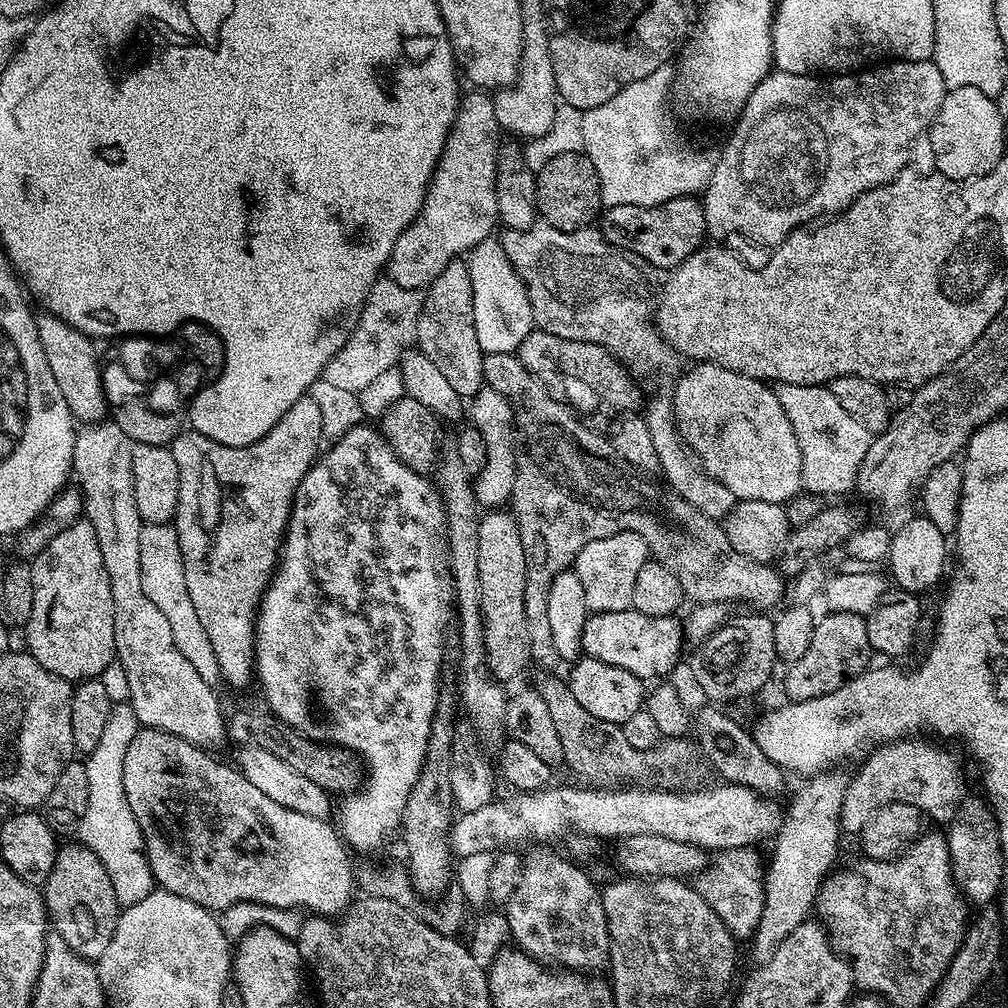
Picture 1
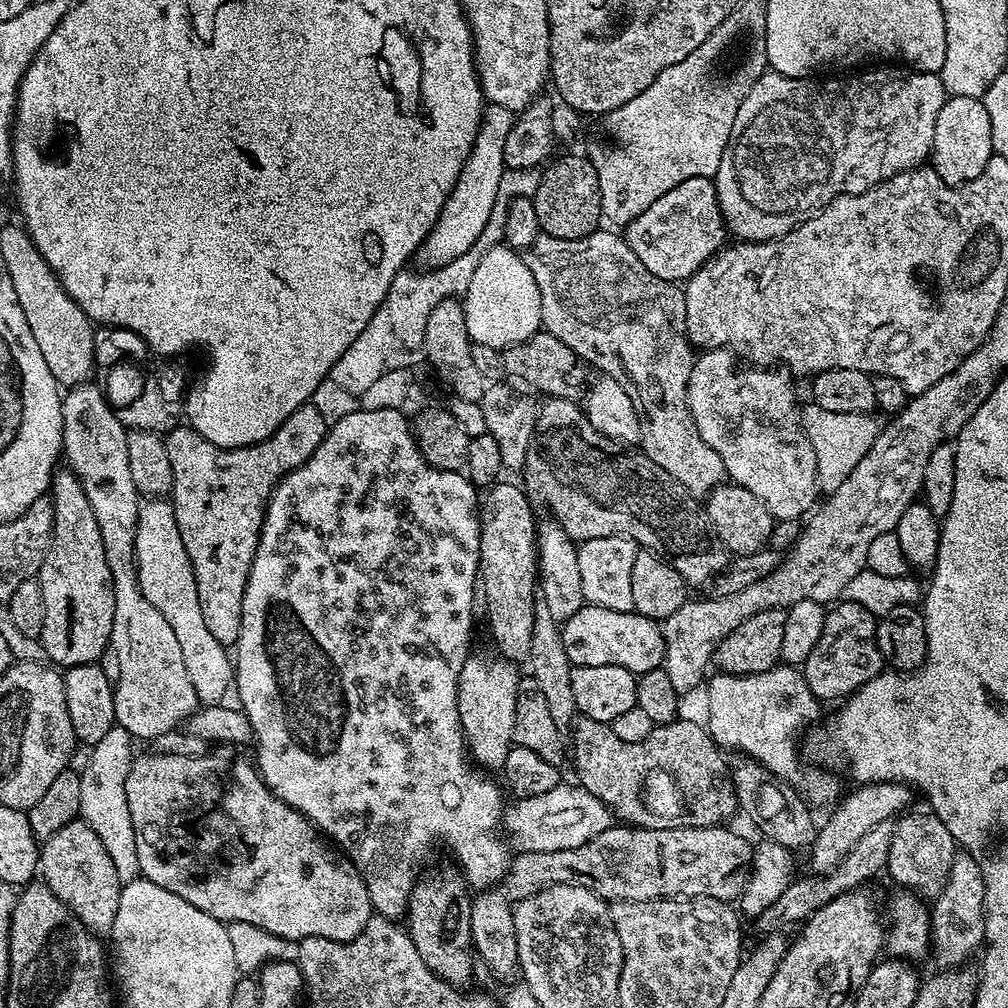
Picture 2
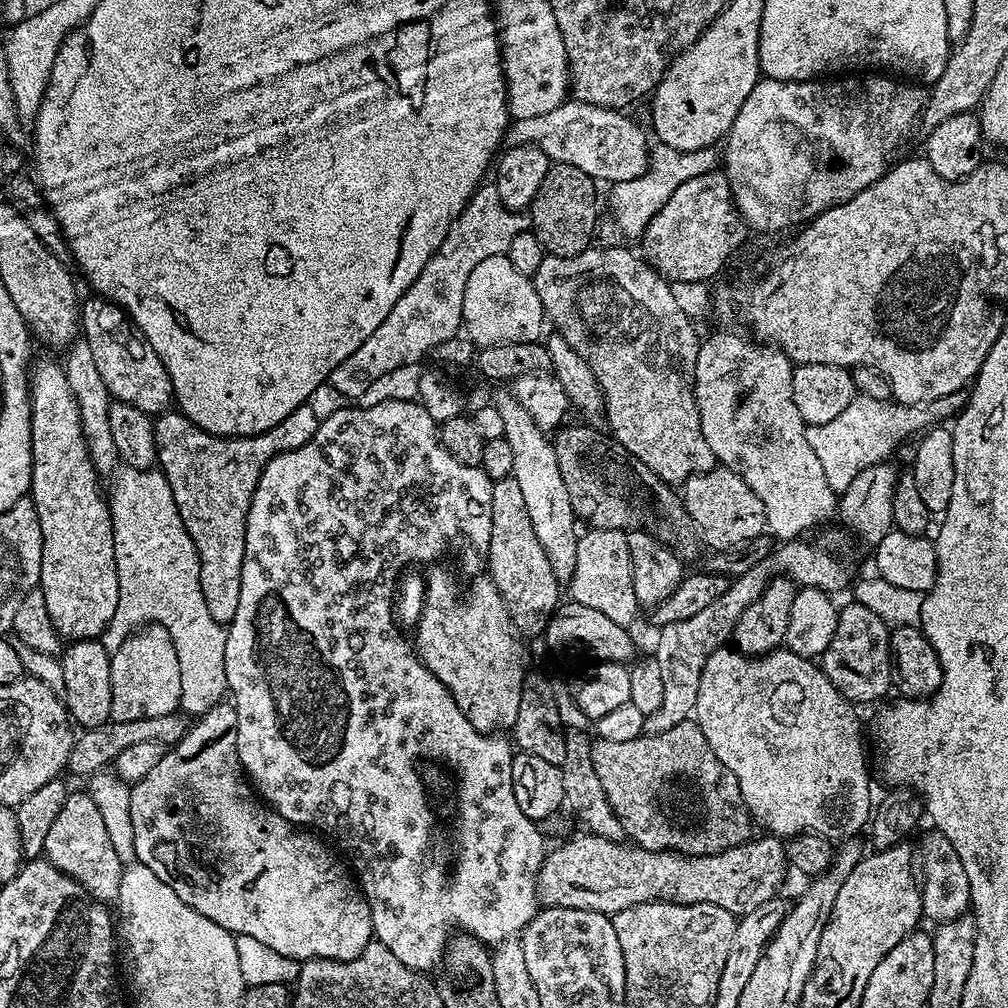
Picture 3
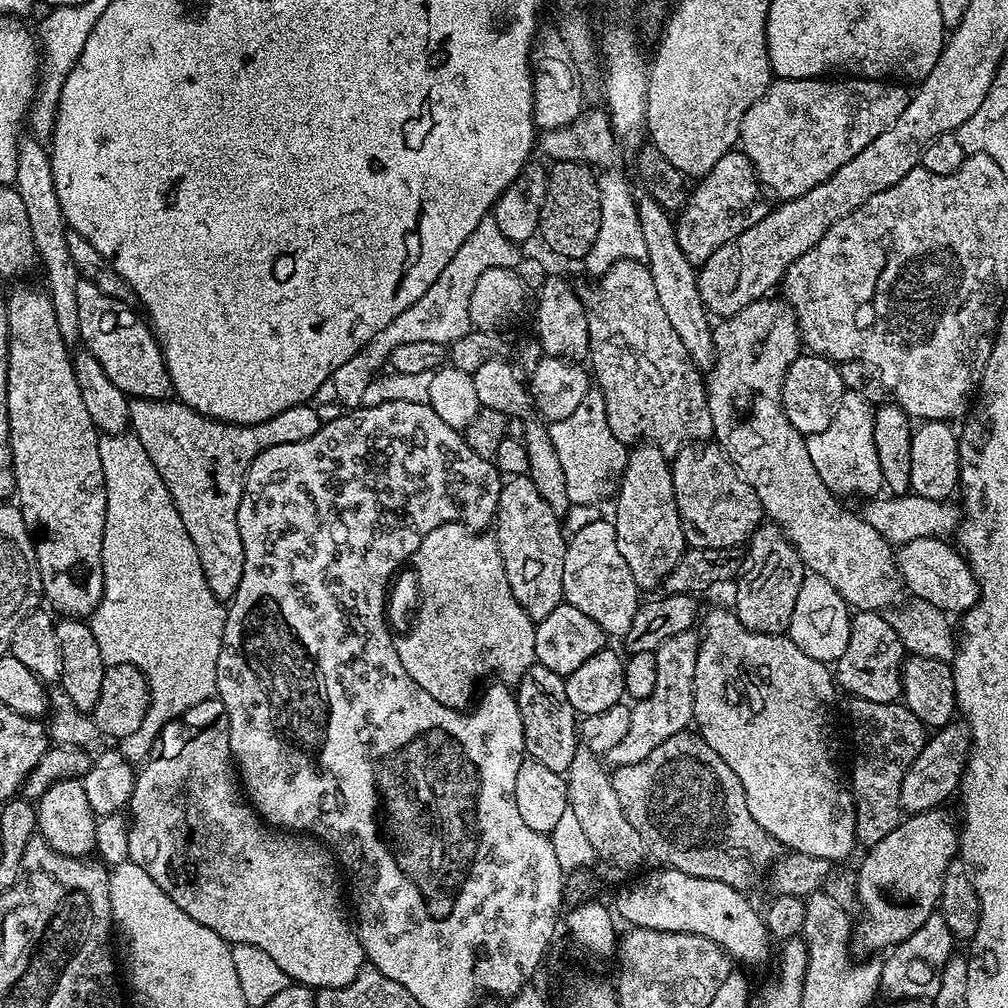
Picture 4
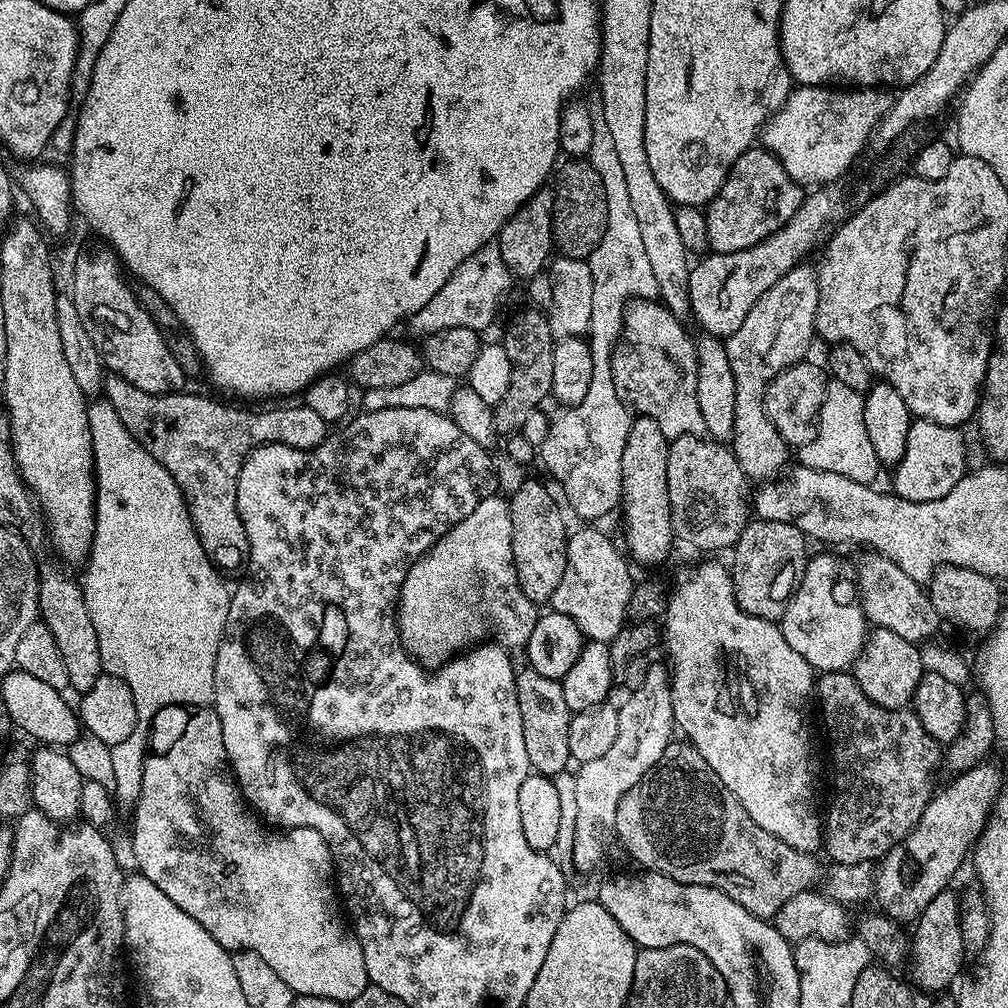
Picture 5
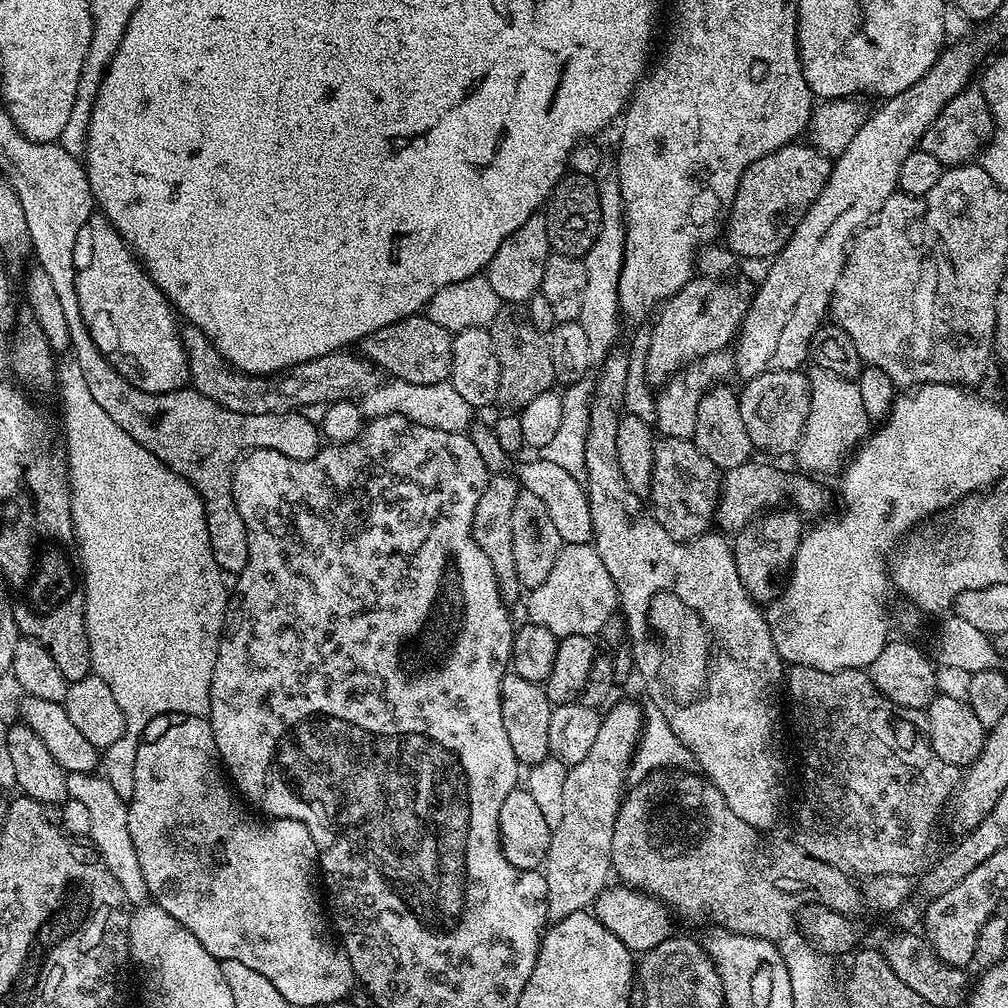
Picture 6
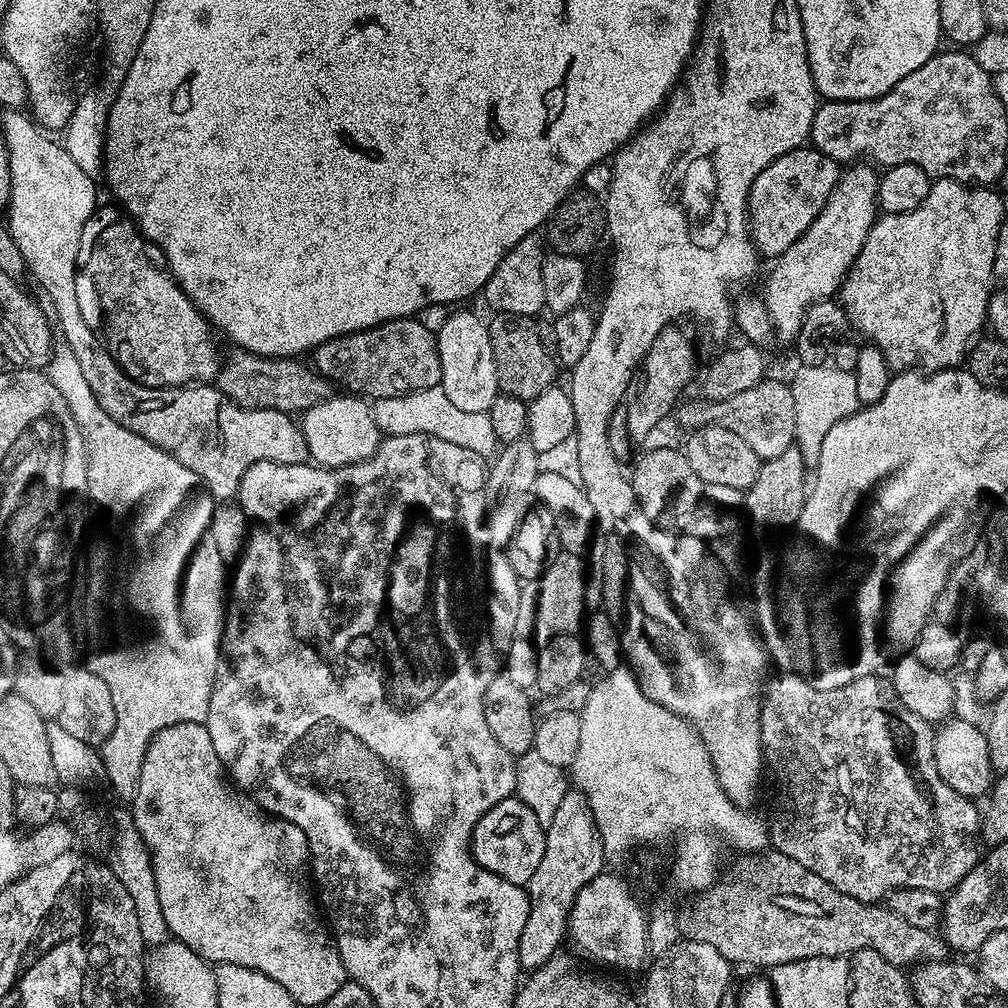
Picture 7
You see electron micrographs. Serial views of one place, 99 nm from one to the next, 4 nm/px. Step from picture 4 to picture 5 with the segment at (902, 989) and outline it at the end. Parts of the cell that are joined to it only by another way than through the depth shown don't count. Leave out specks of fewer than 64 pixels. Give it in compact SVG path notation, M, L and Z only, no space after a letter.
M945 890L922 910L915 925L916 933L913 931L910 936L910 959L907 961L907 975L911 983L915 984L922 992L929 994L940 994L957 983L960 971L964 968L966 953L962 942L962 926L960 925L960 901L957 893L952 890Z

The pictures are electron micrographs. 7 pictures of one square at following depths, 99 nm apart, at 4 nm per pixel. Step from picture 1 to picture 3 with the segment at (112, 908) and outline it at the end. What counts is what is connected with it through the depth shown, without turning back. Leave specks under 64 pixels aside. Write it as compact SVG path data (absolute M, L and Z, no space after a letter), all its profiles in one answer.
M69 791L66 802L62 802L62 810L58 810L58 818L54 818L54 823L46 833L43 855L55 868L62 870L62 874L82 885L93 900L108 906L118 898L126 866L114 851L106 825L102 823L102 814L87 791Z

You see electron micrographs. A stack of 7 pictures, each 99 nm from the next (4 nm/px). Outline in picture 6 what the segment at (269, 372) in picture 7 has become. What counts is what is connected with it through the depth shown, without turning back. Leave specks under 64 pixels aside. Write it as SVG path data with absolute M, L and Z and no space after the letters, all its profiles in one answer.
M185 325L181 329L181 339L187 351L189 385L203 397L236 414L284 414L299 411L310 404L329 405L346 400L358 402L382 383L379 369L359 355L350 356L346 350L319 356L271 376L256 376L233 368L206 338L205 332L197 327Z

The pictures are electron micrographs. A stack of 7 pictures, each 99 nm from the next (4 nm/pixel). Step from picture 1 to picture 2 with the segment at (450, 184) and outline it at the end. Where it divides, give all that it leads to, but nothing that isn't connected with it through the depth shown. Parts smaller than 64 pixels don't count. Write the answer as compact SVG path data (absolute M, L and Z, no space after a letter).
M485 105L479 133L472 145L471 154L459 172L458 182L455 183L444 204L439 221L433 226L427 238L421 242L416 252L414 258L419 262L419 267L434 269L452 262L468 252L482 234L496 202L500 179L505 170L506 138L513 129L515 117L516 114L504 106Z

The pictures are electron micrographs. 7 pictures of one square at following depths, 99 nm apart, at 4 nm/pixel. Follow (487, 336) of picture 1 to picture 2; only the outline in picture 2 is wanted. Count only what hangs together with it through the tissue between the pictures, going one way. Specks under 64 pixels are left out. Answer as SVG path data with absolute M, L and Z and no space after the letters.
M504 242L482 256L470 280L468 292L462 296L462 305L472 344L503 350L518 342L526 342L542 328L538 282L534 282L534 274L530 274L527 259Z

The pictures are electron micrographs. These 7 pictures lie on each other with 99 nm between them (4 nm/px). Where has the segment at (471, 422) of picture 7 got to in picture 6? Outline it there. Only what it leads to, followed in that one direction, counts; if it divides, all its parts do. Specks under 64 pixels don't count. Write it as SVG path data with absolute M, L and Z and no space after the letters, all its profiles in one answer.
M389 379L387 382L380 383L358 403L360 415L364 417L365 421L387 416L401 416L415 424L430 426L434 430L467 433L469 431L468 423L472 420L472 408L468 405L466 397L464 392L454 390L454 386L450 382L418 386L405 380Z

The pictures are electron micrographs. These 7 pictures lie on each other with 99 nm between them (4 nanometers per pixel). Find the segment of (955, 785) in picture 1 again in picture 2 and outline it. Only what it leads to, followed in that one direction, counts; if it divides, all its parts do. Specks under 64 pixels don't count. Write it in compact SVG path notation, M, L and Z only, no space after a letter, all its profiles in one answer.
M895 782L862 784L853 789L848 797L845 795L839 801L841 804L833 810L832 817L824 825L823 823L819 825L816 841L810 852L812 853L811 871L813 873L823 874L837 868L842 858L846 858L846 854L850 854L850 850L854 850L854 846L862 842L862 838L869 830L874 830L878 822L899 817L909 807L907 804L911 802L912 796L914 797L913 789L909 785Z

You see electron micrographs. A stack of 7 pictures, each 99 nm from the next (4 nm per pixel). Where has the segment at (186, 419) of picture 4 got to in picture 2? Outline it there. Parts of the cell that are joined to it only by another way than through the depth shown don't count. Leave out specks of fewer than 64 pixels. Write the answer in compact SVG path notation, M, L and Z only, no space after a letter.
M309 402L302 405L298 410L294 410L294 414L290 414L290 418L286 418L286 422L282 422L282 426L278 426L278 430L274 430L274 434L270 438L266 438L257 444L248 444L244 448L219 448L218 446L214 446L214 442L202 438L202 434L198 434L191 426L181 426L164 436L166 454L170 454L170 470L172 471L170 503L176 515L178 530L182 534L182 546L186 546L186 554L190 558L192 569L196 575L198 602L203 603L204 616L207 617L208 628L211 628L212 632L215 632L215 635L220 640L227 641L231 646L235 645L238 638L238 630L240 629L240 615L242 614L240 597L245 581L243 577L236 578L236 571L241 571L244 566L240 560L240 554L244 554L244 552L240 552L240 546L246 546L246 544L240 544L240 532L248 532L250 534L250 532L254 532L254 528L257 528L259 531L262 530L262 526L264 525L264 509L268 507L268 500L272 497L272 489L276 487L281 476L285 476L288 472L293 472L295 468L302 466L311 458L314 450L318 450L318 446L322 442L324 435L328 433L329 427L329 424L323 420L315 406Z

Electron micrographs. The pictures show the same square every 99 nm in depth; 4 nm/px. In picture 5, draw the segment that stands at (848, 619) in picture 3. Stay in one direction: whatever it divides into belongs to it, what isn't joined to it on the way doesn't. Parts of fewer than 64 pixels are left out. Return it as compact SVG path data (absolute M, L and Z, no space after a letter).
M873 627L869 631L862 650L856 655L856 663L851 665L852 677L862 686L862 694L883 708L907 709L918 690L918 682L925 673L922 652L906 638L894 634L894 630Z

